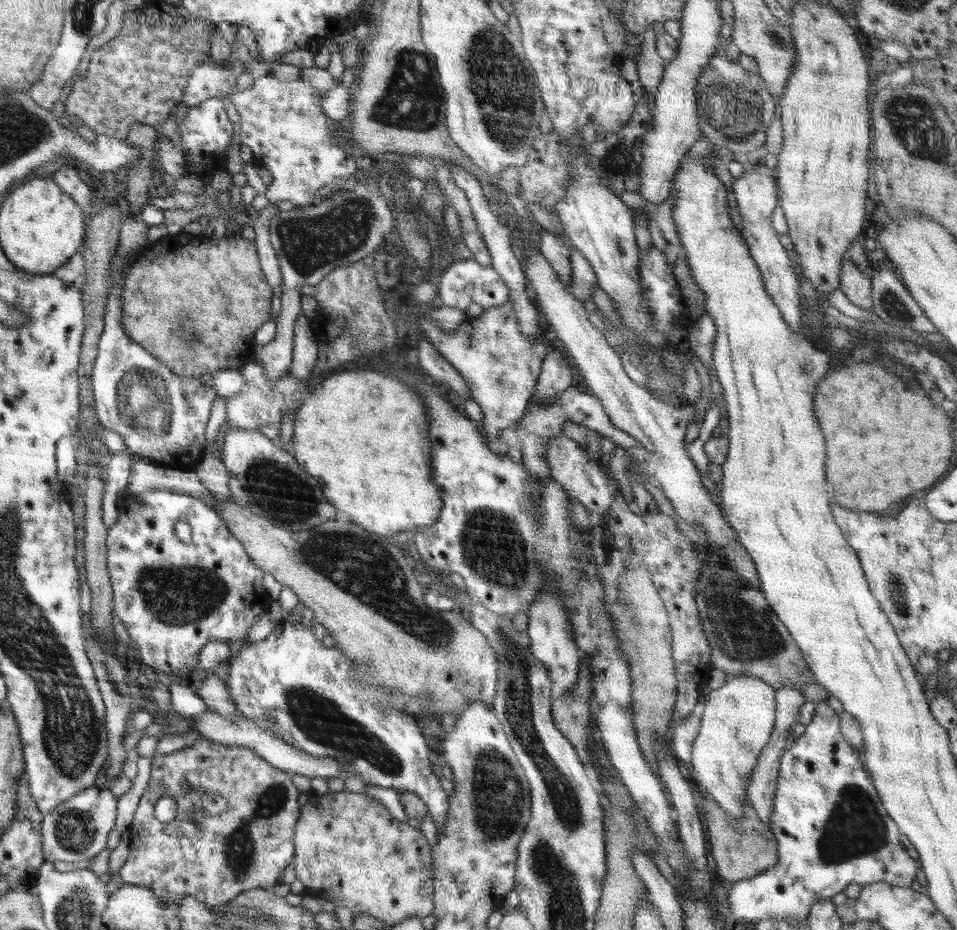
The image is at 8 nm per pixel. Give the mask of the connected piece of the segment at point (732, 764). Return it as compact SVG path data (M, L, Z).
M727 674L724 685L718 689L711 689L705 700L705 708L701 716L701 728L692 746L692 760L690 769L691 782L700 790L708 792L716 804L732 815L742 815L742 805L747 800L746 789L750 776L756 767L758 756L770 741L775 726L776 689L766 681L751 676L735 677Z

